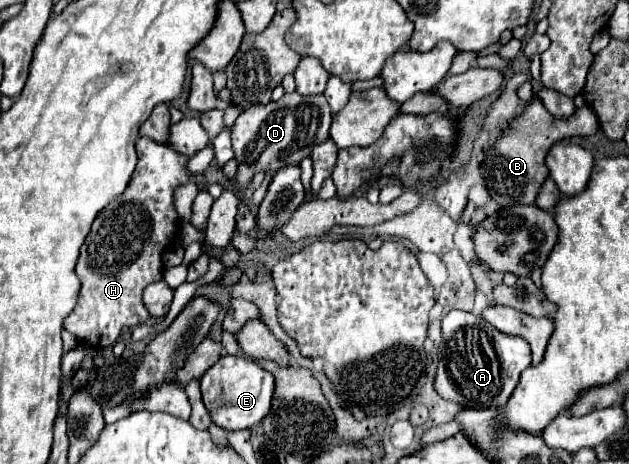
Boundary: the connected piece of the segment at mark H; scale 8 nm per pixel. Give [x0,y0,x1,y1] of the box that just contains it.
[64,137,206,349]

